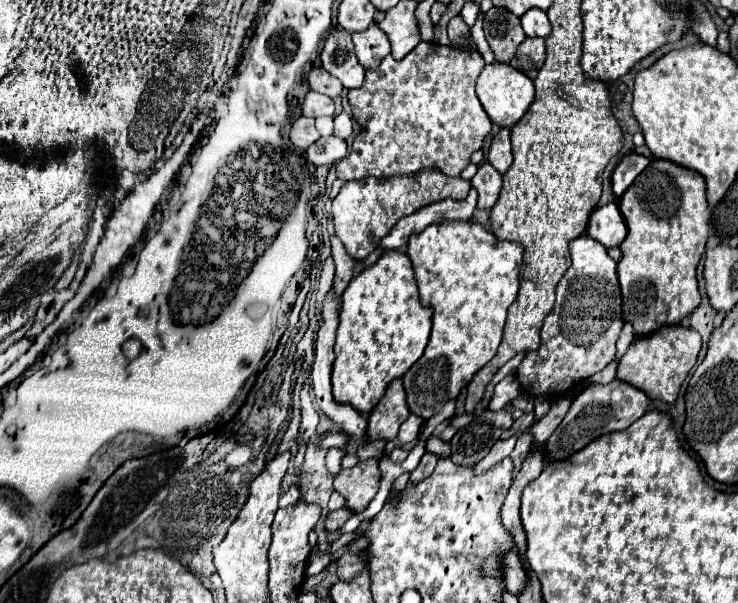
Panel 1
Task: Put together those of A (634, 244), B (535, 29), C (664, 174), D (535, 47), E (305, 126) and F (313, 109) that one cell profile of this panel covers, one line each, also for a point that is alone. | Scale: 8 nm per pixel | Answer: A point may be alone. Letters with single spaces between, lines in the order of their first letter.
A C
B
D
E
F

